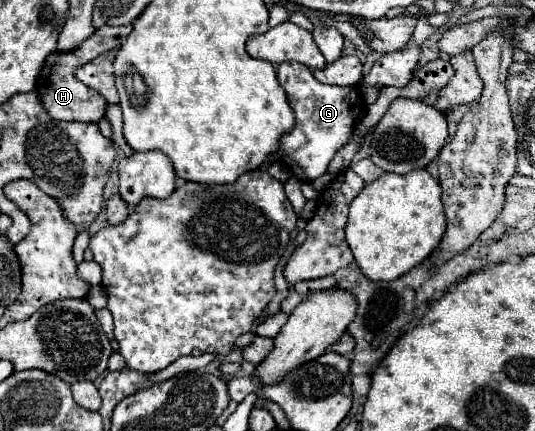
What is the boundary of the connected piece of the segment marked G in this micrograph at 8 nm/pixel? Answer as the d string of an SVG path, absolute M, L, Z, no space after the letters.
M281 62L277 66L277 80L287 94L289 106L293 108L295 126L281 136L279 148L277 152L273 152L273 156L269 156L269 160L289 166L301 180L319 178L327 172L327 166L335 152L347 144L353 124L365 110L363 98L357 88L341 88L319 82L313 72L299 62Z

